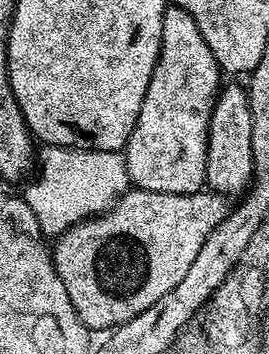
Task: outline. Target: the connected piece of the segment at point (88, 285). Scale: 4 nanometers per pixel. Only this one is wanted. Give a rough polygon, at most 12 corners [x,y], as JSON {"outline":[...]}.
{"outline":[[128,189],[57,236],[82,324],[109,332],[180,285],[228,214],[209,189]]}

